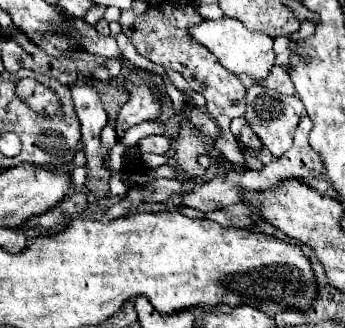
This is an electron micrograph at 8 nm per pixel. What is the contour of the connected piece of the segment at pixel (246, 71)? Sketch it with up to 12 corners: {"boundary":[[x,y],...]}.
{"boundary":[[232,17],[188,33],[232,73],[264,79],[272,37]]}

